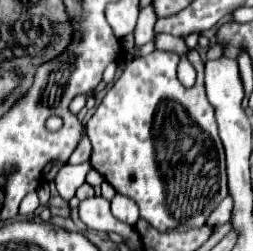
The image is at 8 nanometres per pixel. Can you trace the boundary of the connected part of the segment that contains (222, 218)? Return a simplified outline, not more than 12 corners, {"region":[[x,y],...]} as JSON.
{"region":[[230,196],[208,218],[208,228],[216,232],[230,220]]}

